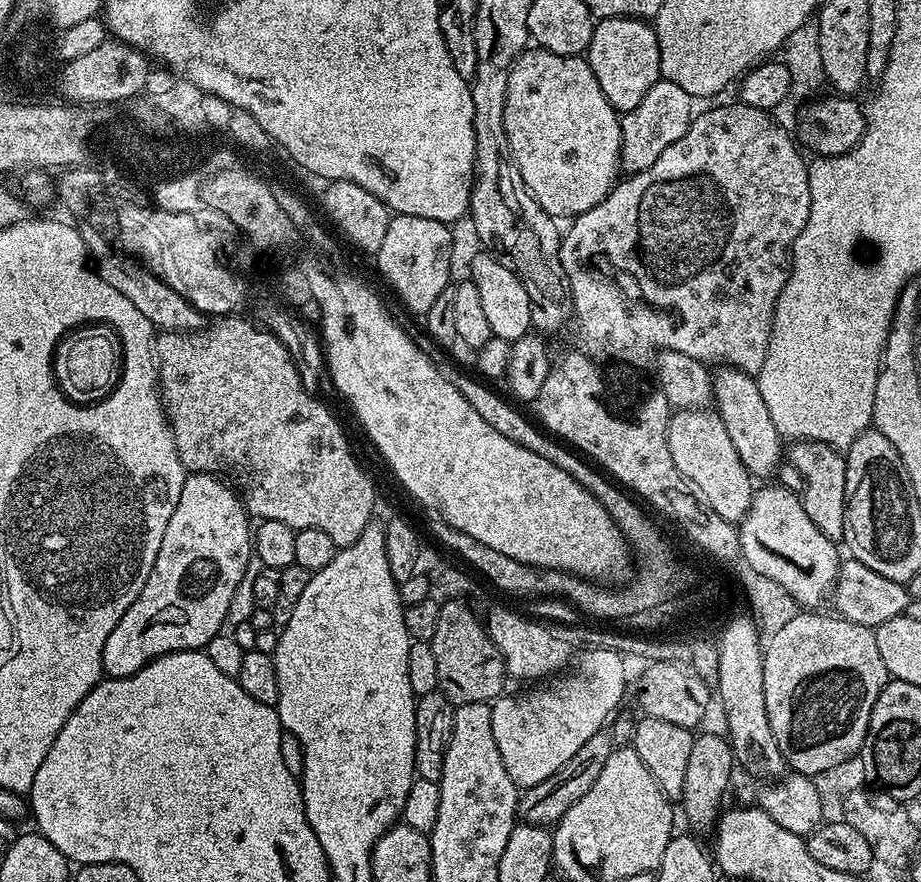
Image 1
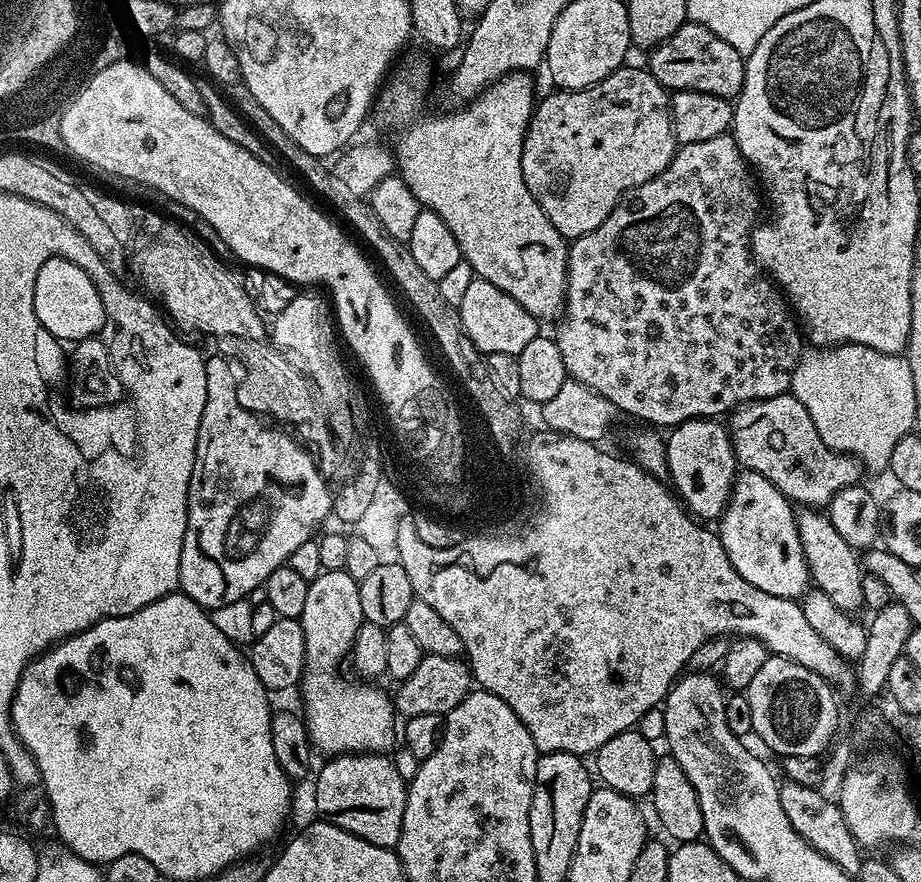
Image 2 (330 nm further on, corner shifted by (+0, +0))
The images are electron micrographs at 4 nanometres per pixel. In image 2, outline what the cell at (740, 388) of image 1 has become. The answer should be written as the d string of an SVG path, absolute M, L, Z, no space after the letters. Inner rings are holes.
M797 511L796 525L811 583L843 612L856 614L856 611L861 611L864 608L862 578L865 573L862 571L862 560L857 549L851 548L838 535L838 530L834 530L834 526L823 511Z

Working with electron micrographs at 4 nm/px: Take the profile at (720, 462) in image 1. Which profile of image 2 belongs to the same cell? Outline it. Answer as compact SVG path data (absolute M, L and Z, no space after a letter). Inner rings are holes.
M741 471L732 484L728 504L719 516L718 525L720 541L734 570L738 570L750 586L795 601L809 591L810 577L798 538L796 512L774 482L757 472Z

